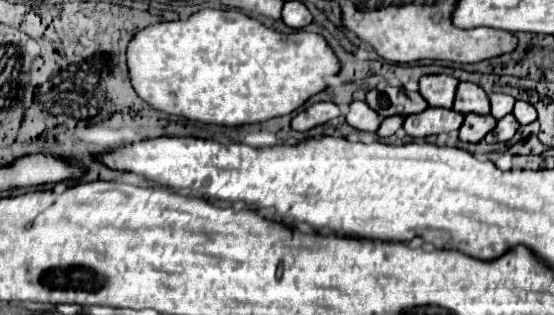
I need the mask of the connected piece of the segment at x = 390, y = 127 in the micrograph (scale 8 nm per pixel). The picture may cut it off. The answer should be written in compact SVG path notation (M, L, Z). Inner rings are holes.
M390 116L390 118L384 118L376 134L382 136L382 138L388 138L388 136L396 134L396 130L398 130L402 124L404 124L404 116Z

